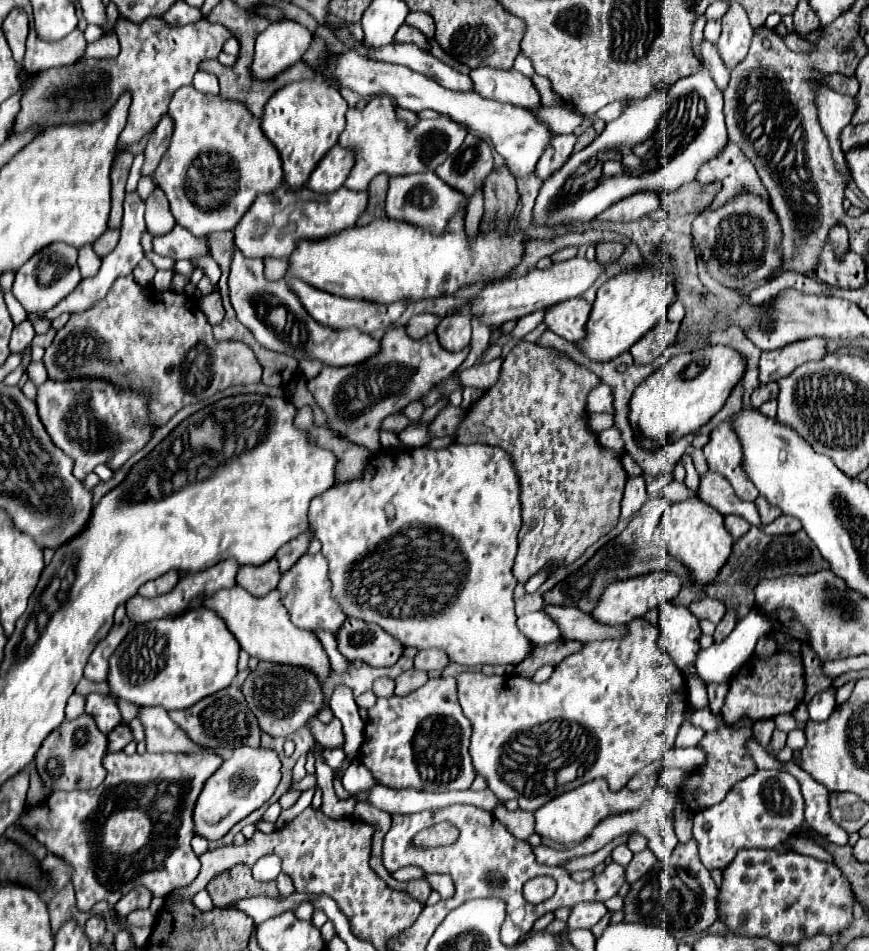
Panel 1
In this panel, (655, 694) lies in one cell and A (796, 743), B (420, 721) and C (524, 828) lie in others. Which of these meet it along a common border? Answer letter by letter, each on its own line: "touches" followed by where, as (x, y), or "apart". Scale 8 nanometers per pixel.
A: apart
B: touches (468, 721)
C: touches (525, 810)

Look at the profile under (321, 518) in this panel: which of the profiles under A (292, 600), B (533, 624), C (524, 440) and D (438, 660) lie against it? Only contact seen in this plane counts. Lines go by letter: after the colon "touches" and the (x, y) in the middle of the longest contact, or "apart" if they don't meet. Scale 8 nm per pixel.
A: touches (331, 585)
B: touches (524, 634)
C: touches (518, 494)
D: touches (439, 650)

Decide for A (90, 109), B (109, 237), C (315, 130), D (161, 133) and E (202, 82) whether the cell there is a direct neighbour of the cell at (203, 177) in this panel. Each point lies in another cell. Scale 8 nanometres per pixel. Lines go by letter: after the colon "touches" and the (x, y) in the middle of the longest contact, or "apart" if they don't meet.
A: touches (172, 96)
B: apart
C: touches (275, 148)
D: touches (168, 144)
E: touches (203, 91)

